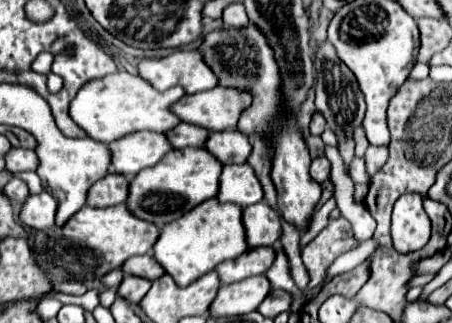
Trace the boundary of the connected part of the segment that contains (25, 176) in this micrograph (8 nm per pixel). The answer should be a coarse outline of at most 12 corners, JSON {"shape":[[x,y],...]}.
{"shape":[[19,173],[31,195],[43,193],[37,173]]}

